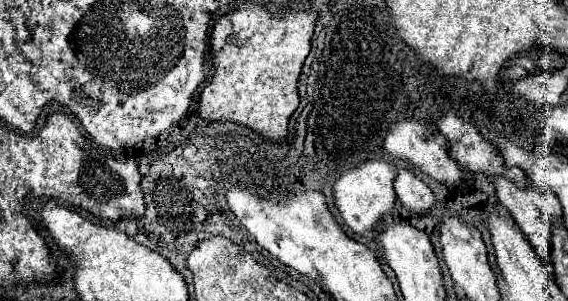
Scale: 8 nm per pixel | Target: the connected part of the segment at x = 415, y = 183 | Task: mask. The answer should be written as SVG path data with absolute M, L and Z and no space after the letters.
M398 167L398 175L394 179L394 191L396 199L412 213L424 213L434 205L434 197L430 187L414 175L410 169Z

